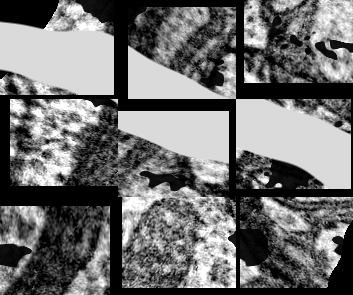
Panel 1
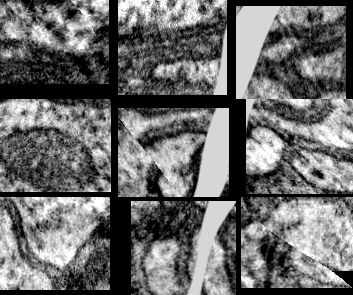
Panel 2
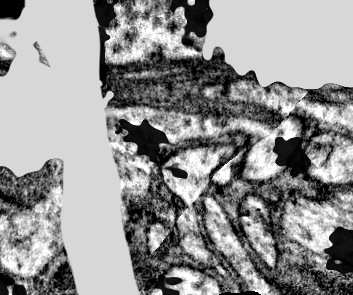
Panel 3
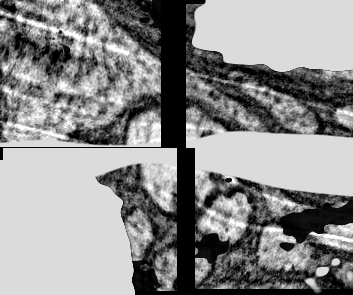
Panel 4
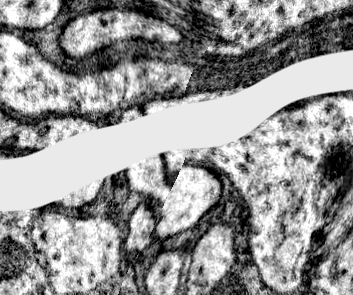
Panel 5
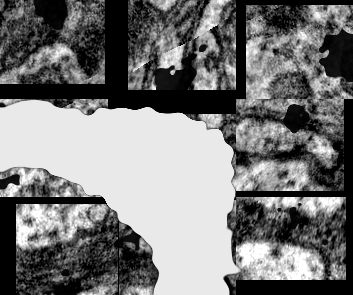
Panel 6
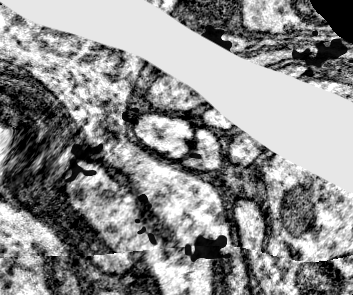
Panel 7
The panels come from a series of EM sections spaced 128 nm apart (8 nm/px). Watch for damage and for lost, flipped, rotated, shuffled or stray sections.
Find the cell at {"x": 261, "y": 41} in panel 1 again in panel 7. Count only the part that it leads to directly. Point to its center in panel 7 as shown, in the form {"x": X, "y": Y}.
{"x": 208, "y": 158}

